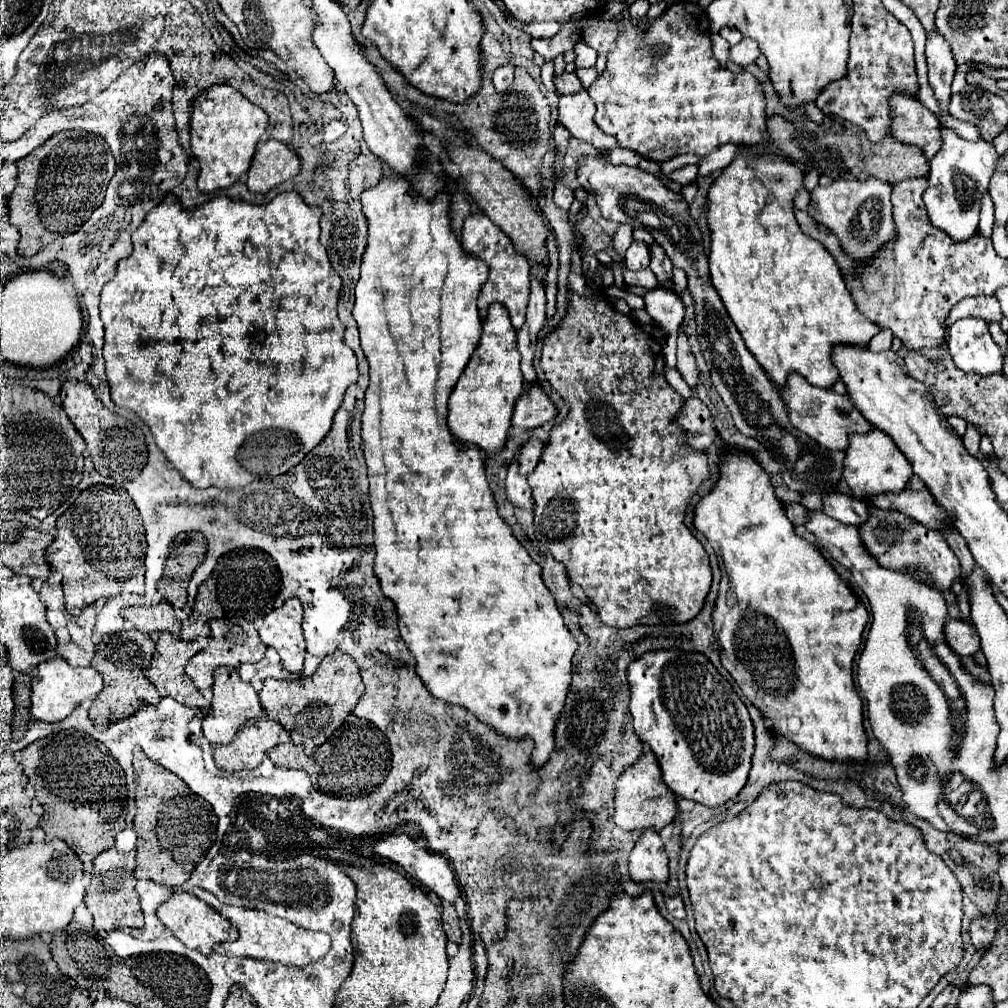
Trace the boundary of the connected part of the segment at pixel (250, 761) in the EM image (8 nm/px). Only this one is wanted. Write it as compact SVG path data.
M255 719L239 727L235 735L235 755L245 755L245 765L257 767L265 753L279 743L281 723L271 719Z

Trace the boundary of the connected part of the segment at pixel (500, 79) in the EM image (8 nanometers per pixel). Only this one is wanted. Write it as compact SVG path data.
M503 65L493 73L493 85L497 93L507 93L511 90L514 80L515 67L513 65Z

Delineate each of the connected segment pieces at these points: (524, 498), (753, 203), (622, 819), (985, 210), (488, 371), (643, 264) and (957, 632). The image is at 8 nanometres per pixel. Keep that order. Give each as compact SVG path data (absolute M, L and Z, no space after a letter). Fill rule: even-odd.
M513 461L509 465L509 471L507 471L507 499L515 505L515 507L521 507L521 509L527 509L527 511L533 511L533 497L531 497L531 487L527 485L527 477L525 475L519 475L517 473L517 461Z
M741 147L731 165L721 171L707 191L711 285L717 289L747 349L775 385L783 385L787 375L797 371L815 387L831 387L839 379L839 373L831 363L831 347L837 343L867 345L879 331L879 325L857 311L833 255L823 243L807 237L795 219L793 199L797 191L803 189L805 173L789 159L775 153L765 153L765 161L751 161L755 157L759 155L755 155L751 147Z
M651 751L643 753L633 765L625 767L621 775L615 781L615 823L625 829L647 829L653 827L655 831L661 831L667 823L671 823L677 817L677 803L675 793L663 783L659 763Z
M985 193L983 195L983 199L981 199L981 223L979 223L979 229L981 229L981 233L985 235L985 237L989 237L991 235L991 227L994 225L994 204Z
M491 303L483 319L481 339L449 397L449 427L463 443L475 443L487 453L505 445L511 415L523 389L523 373L519 369L521 355L517 349L517 333L501 303Z
M633 241L625 253L625 267L631 271L639 271L639 269L647 269L649 261L651 261L649 247L641 241Z
M949 619L945 623L945 639L949 647L961 657L973 657L981 649L979 635L975 635L975 629L967 621Z

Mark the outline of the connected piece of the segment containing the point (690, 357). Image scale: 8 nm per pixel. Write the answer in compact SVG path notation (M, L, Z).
M679 327L679 337L677 337L677 371L681 377L687 381L687 385L695 387L699 383L699 367L695 361L695 355L689 345L689 335L685 333L685 327Z

